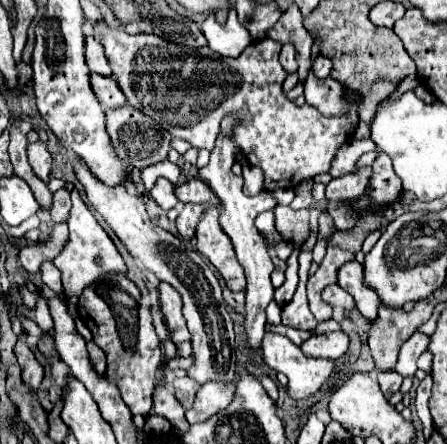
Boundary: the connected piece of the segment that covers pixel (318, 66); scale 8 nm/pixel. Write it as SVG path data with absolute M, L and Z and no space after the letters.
M316 57L314 59L314 67L312 67L312 73L316 77L328 77L332 71L332 61L328 57Z

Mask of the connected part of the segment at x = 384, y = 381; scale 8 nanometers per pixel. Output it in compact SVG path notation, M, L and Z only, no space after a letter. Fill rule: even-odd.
M394 369L392 371L378 371L378 383L380 387L384 389L384 395L390 397L392 393L396 393L402 385L402 375L396 373Z

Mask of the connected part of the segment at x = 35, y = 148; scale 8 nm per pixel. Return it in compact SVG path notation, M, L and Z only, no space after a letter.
M42 141L30 143L28 145L28 159L30 159L30 165L32 165L34 173L42 181L48 181L50 169L52 169L52 157L50 157L50 153L46 149L46 143L42 143Z

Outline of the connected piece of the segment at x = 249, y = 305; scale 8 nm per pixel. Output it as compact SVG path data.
M226 117L222 121L222 135L216 141L216 147L210 153L210 163L200 169L200 179L206 181L212 191L218 195L220 199L220 225L224 229L224 233L232 239L238 263L244 267L244 275L246 275L246 333L248 333L248 343L252 349L262 345L262 337L264 337L264 325L266 325L266 315L264 309L266 305L272 301L274 295L274 287L270 283L270 273L274 271L274 263L270 259L270 251L266 247L266 243L262 241L258 229L254 227L254 219L258 213L266 211L266 209L274 209L276 207L276 199L272 197L272 193L262 191L256 197L248 197L242 193L242 177L236 177L230 167L234 163L234 153L236 153L236 145L232 143L232 139L228 137L232 127L236 123L236 117Z

